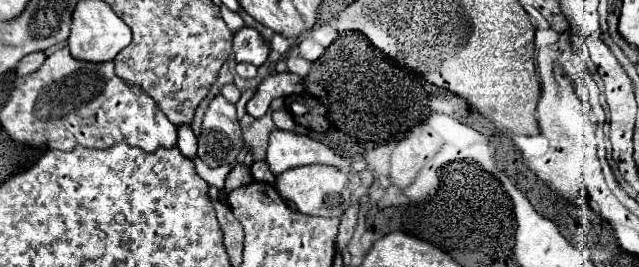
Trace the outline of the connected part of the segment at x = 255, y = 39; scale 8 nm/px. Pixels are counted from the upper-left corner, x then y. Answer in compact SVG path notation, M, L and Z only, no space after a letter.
M242 26L234 34L234 58L236 62L246 62L262 66L270 56L270 46L264 42L260 32L250 26Z

